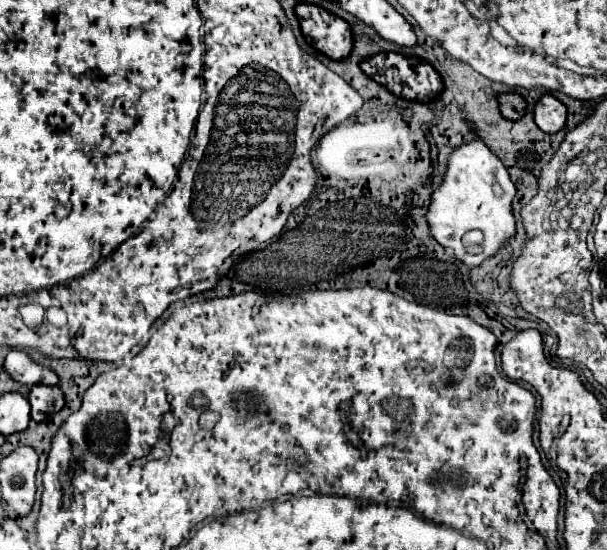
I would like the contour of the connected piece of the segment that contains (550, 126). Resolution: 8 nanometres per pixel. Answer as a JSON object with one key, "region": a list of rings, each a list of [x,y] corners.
{"region":[[[543,95],[535,105],[535,123],[545,133],[559,133],[567,121],[567,107],[553,95]]]}

